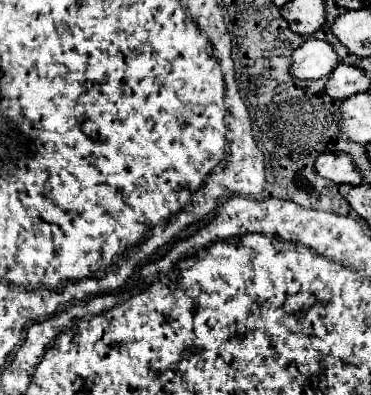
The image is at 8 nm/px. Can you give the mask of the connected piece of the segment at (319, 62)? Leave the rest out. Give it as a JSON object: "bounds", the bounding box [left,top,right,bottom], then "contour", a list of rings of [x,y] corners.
{"bounds":[292,39,342,79],"contour":[[[308,39],[300,49],[292,53],[292,77],[296,79],[320,79],[332,73],[342,61],[332,43],[322,39]]]}

